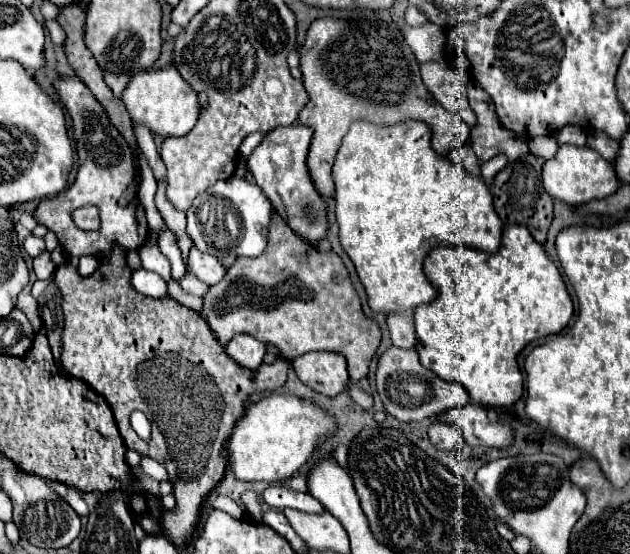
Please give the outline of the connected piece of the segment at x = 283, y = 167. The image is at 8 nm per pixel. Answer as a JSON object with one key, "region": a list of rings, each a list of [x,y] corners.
{"region":[[[301,123],[273,129],[265,135],[261,145],[255,147],[251,157],[247,159],[247,167],[255,183],[261,187],[263,195],[273,203],[275,213],[279,213],[291,225],[291,229],[309,243],[323,239],[327,233],[327,207],[315,191],[305,165],[311,137],[313,129]]]}

